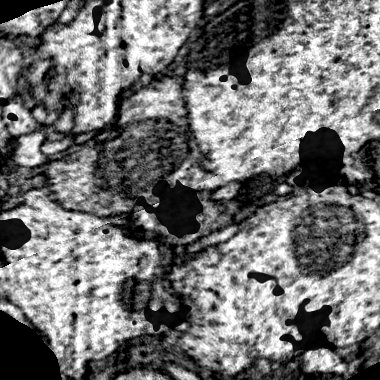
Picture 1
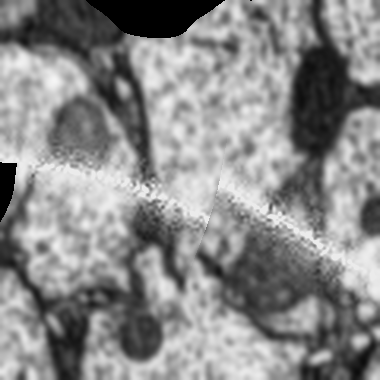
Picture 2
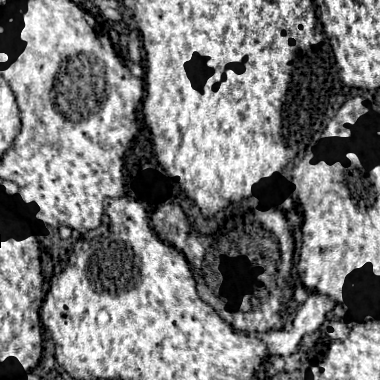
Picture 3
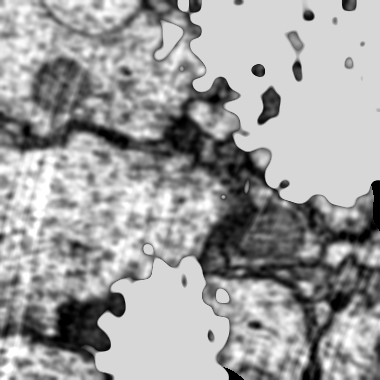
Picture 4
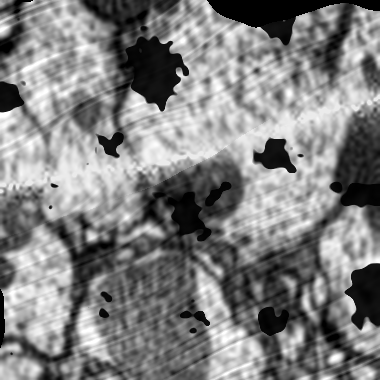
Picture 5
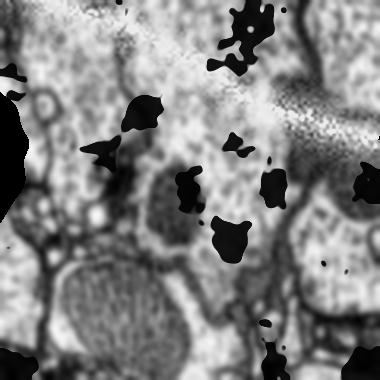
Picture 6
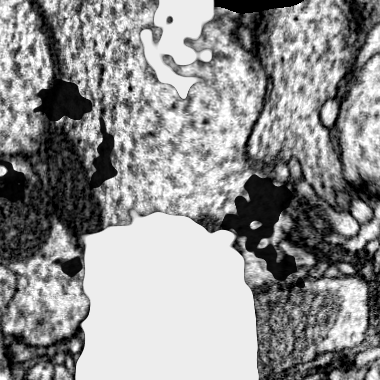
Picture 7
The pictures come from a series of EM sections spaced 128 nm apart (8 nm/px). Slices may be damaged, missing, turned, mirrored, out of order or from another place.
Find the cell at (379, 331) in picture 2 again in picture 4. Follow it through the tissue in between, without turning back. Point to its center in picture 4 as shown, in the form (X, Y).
(323, 310)

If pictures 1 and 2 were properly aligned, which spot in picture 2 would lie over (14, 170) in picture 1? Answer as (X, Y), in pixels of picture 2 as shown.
(344, 356)

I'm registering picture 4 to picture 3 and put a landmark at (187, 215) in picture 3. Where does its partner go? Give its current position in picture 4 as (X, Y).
(210, 193)

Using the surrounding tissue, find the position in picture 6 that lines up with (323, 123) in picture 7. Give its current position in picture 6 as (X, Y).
(53, 112)

